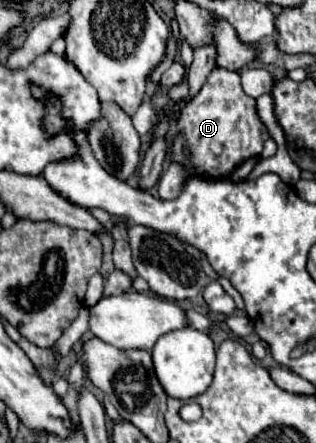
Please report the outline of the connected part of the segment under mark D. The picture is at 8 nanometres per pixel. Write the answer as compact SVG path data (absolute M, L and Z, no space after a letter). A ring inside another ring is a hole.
M214 69L210 79L202 85L200 93L186 103L178 119L178 135L172 143L172 155L182 161L182 147L190 147L196 175L208 179L226 179L238 163L248 157L260 155L268 131L256 113L256 101L250 99L240 85L240 75L228 69Z

